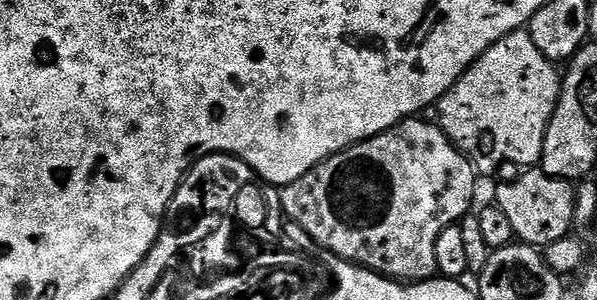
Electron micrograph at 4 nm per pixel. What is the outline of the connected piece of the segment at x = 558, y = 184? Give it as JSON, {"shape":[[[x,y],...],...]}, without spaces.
{"shape":[[[526,170],[519,180],[510,180],[498,188],[496,207],[512,222],[515,237],[523,244],[545,246],[567,239],[574,223],[575,185],[568,180],[549,176],[541,170]]]}

